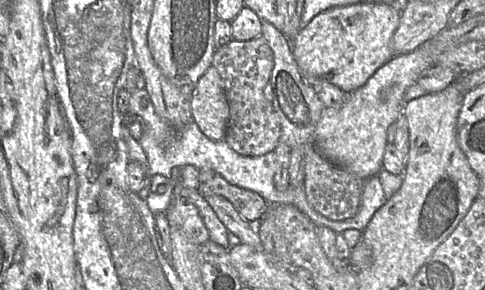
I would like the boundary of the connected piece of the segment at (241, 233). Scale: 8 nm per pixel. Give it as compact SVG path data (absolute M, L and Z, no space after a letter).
M214 194L203 197L226 228L240 238L241 243L261 248L257 224L245 220L226 198Z

